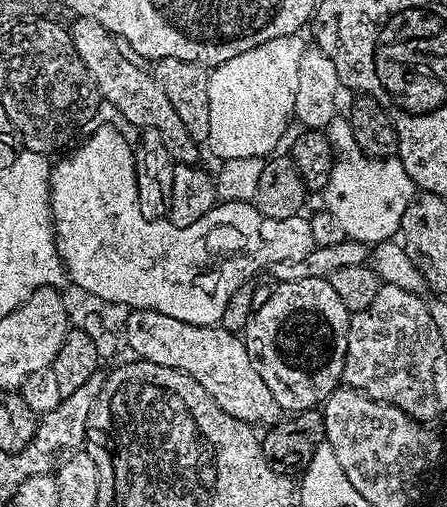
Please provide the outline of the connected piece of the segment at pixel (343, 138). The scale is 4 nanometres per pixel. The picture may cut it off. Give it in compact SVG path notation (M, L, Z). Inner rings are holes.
M333 119L326 133L334 159L328 185L322 189L323 207L338 218L347 239L361 240L369 246L393 239L400 232L400 219L406 214L406 206L414 195L414 185L410 174L406 174L404 163L398 158L367 156L358 142L354 142L347 119Z

